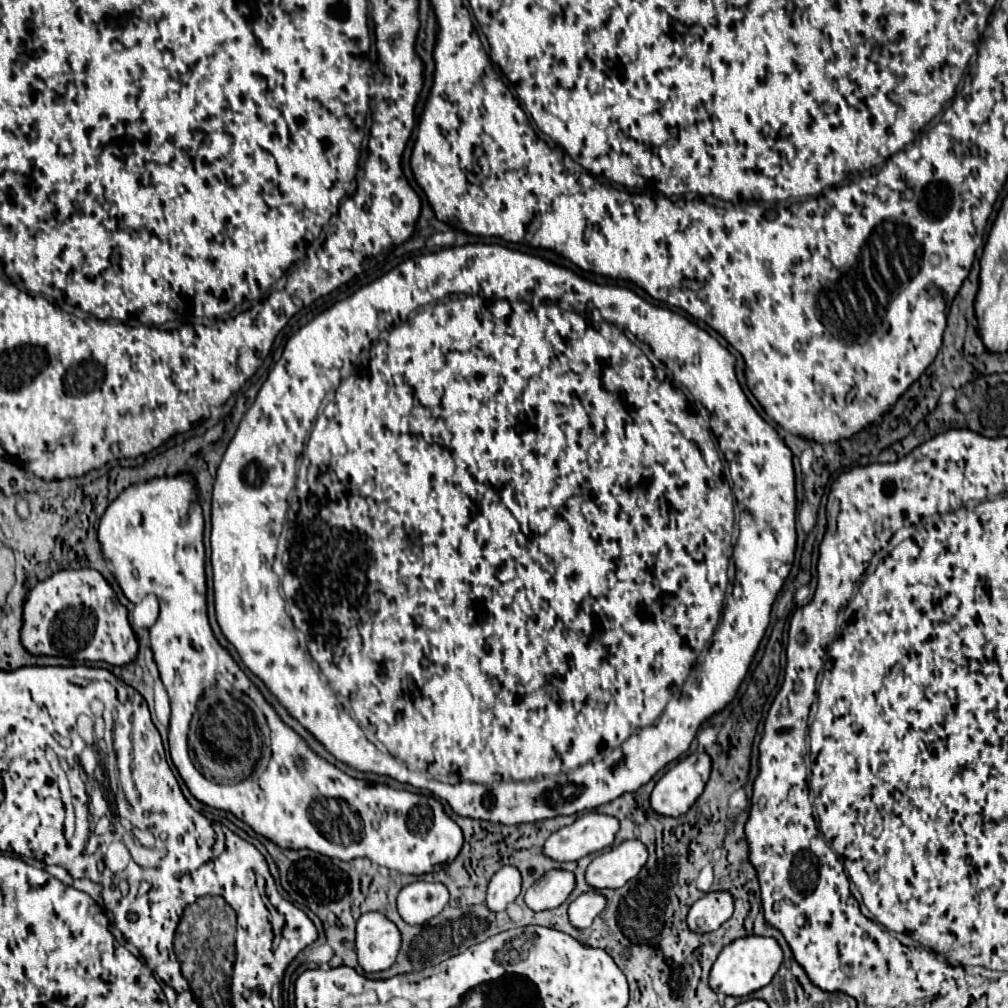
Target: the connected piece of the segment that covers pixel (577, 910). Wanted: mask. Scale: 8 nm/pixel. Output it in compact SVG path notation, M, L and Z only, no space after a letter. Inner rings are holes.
M587 891L581 893L571 905L569 905L569 921L577 929L585 929L593 923L593 919L605 909L605 895L599 891Z

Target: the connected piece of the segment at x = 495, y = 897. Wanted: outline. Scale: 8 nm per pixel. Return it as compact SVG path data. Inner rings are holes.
M513 865L501 867L489 881L487 889L487 907L491 911L503 911L513 903L521 891L521 871Z

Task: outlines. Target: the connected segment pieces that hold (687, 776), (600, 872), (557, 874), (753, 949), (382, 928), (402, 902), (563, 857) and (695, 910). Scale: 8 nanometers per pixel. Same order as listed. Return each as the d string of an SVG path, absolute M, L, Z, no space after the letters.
M689 755L669 769L651 793L651 807L667 817L679 817L703 793L711 773L709 755Z
M639 839L623 841L591 861L587 867L587 883L595 889L623 887L641 871L645 861L647 847Z
M551 869L525 893L525 903L533 911L559 907L575 889L575 875L565 869Z
M747 935L741 939L735 939L729 943L713 963L711 975L709 975L709 985L713 991L723 993L723 995L733 995L733 997L745 997L761 987L765 987L773 975L779 971L783 963L783 951L773 937L759 937L759 935Z
M381 911L363 913L357 921L357 957L367 973L385 971L395 963L401 947L397 925Z
M415 881L405 885L397 897L397 909L403 921L419 925L439 915L449 901L449 891L443 883Z
M589 811L581 815L575 823L555 831L545 843L545 853L557 861L575 861L605 847L611 847L617 831L617 817Z
M711 891L689 909L687 923L691 931L709 933L733 915L733 897L729 891Z

